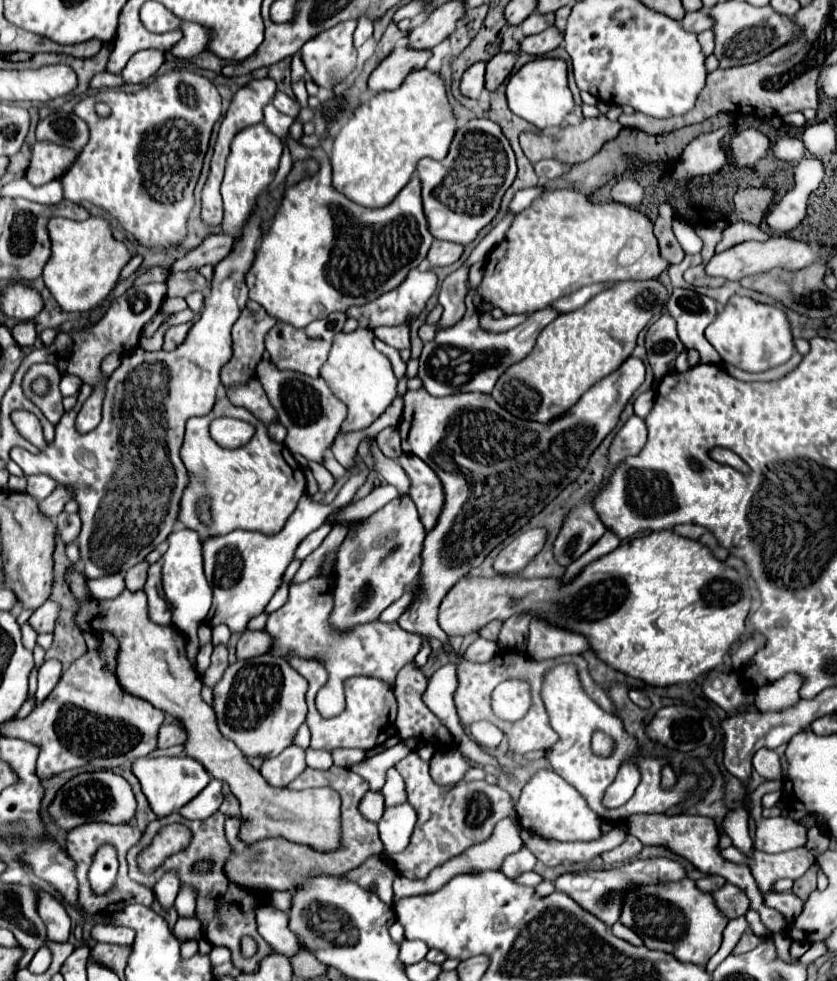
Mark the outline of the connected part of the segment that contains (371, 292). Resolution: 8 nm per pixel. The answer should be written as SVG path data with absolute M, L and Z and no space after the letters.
M267 105L263 123L271 133L285 139L295 163L315 159L319 171L285 189L273 225L259 241L253 265L245 273L249 297L279 321L305 327L333 311L365 305L395 289L427 257L433 243L421 207L419 179L413 177L387 207L369 209L357 205L333 187L329 155L321 147L307 149L289 137L295 119Z

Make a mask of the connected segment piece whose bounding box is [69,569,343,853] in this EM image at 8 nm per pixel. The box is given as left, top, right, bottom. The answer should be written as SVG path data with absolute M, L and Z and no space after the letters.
M73 569L69 573L69 585L71 591L83 601L81 611L77 615L77 625L81 631L101 631L107 629L111 631L121 645L121 655L119 655L119 667L117 667L117 679L119 683L125 687L127 693L141 697L145 701L149 701L153 707L173 715L175 719L183 721L185 729L187 729L187 743L185 743L185 753L189 757L193 757L195 761L199 761L215 779L221 779L225 783L229 783L231 793L239 799L241 803L241 831L239 831L239 839L245 845L253 845L259 839L267 839L267 837L283 837L287 841L293 843L301 843L301 845L309 845L313 851L317 853L333 853L339 851L343 847L343 833L341 833L341 797L335 789L329 787L321 787L321 789L305 789L305 791L293 791L287 787L273 787L265 781L265 777L253 769L247 761L245 755L237 749L237 745L231 739L225 739L217 727L215 721L215 711L201 699L201 677L199 673L189 665L187 657L185 657L185 645L187 641L181 639L177 627L173 625L157 625L149 619L147 615L147 597L145 591L123 591L119 597L109 599L109 601L97 601L89 595L87 591L87 583L85 577L79 575L77 569Z

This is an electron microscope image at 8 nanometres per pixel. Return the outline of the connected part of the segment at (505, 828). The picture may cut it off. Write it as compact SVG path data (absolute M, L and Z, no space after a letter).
M507 817L507 819L501 819L491 835L491 839L483 841L483 843L477 843L475 847L467 849L463 855L447 861L445 865L433 869L429 873L427 879L407 879L407 877L401 877L401 875L395 875L395 881L393 881L393 892L395 899L401 899L401 897L407 897L407 895L423 895L423 893L435 893L437 889L443 887L443 883L447 883L449 879L453 879L455 875L459 873L473 873L473 871L485 871L485 869L499 869L503 859L515 851L519 851L519 847L523 845L523 841L519 841L519 827L515 823L515 819Z

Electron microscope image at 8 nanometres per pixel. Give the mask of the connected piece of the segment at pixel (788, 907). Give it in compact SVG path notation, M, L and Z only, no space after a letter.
M787 891L787 893L767 893L765 903L767 903L767 907L777 909L787 919L787 923L793 923L803 911L803 901L791 891Z

